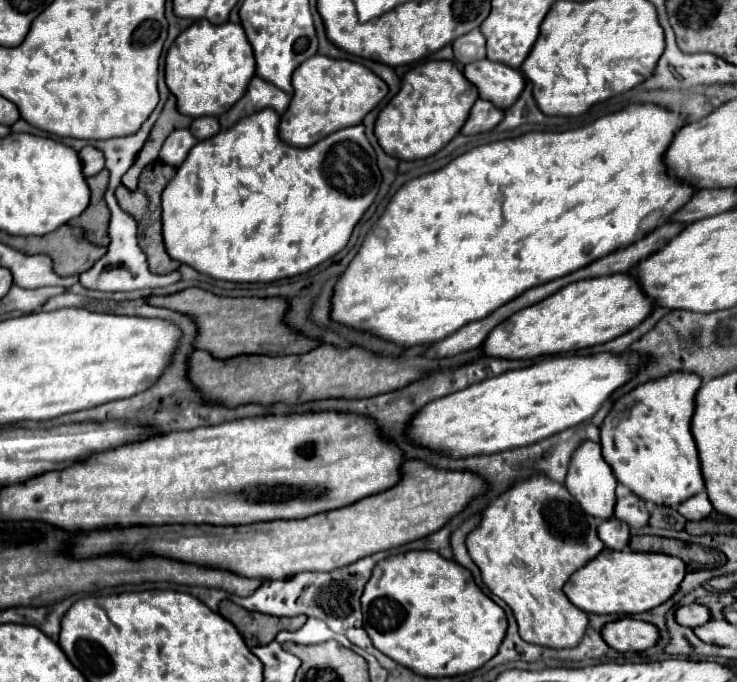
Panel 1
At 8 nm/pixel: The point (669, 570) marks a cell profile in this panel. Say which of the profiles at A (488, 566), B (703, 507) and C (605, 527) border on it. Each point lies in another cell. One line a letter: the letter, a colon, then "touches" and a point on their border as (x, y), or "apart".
A: touches (569, 577)
B: apart
C: touches (615, 549)

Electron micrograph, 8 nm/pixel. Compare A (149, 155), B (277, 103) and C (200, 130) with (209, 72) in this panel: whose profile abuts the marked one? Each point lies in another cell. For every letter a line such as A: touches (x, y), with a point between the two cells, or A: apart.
A: touches (177, 108)
B: touches (240, 97)
C: touches (206, 116)

